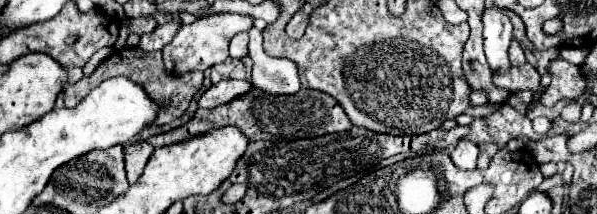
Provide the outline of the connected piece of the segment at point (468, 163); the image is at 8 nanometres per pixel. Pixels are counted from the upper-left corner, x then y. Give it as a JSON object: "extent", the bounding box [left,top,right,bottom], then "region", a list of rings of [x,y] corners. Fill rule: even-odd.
{"extent":[451,138,479,170],"region":[[[463,138],[463,140],[459,140],[459,144],[453,150],[451,158],[453,158],[453,162],[455,162],[457,168],[471,170],[471,168],[477,166],[477,154],[479,154],[479,148],[471,140]]]}

